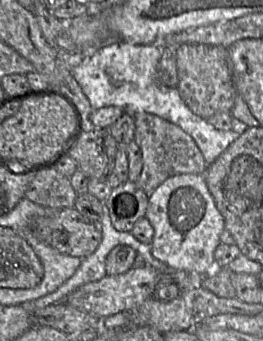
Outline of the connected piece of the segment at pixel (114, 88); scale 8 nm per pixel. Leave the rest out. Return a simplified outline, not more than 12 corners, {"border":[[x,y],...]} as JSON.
{"border":[[99,31],[72,75],[93,110],[170,121],[208,165],[241,135],[157,82],[159,45]]}

